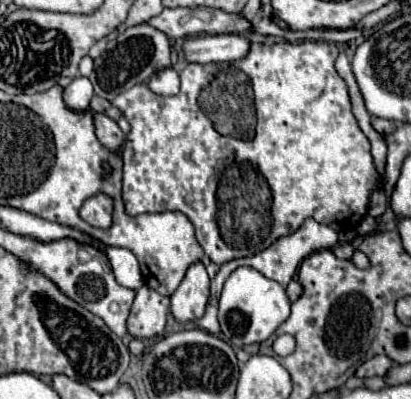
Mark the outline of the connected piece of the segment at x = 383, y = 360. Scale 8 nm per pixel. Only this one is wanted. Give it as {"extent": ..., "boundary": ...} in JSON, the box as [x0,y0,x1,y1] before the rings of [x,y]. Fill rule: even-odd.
{"extent":[357,355,393,377],"boundary":[[[377,355],[373,359],[369,359],[365,365],[361,365],[361,369],[357,371],[359,377],[383,377],[389,369],[393,367],[393,361],[387,355]]]}

